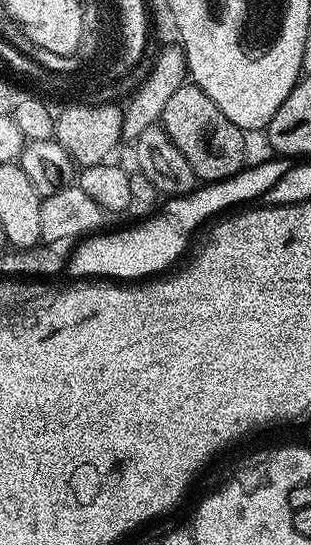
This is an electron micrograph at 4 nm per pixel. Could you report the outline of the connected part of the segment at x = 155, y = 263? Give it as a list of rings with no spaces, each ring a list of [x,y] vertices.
[[[271,156],[268,162],[259,162],[256,166],[248,165],[232,178],[208,182],[179,197],[168,197],[167,207],[160,214],[153,215],[148,222],[139,222],[136,226],[127,226],[124,230],[113,231],[112,234],[99,232],[80,241],[72,252],[66,273],[72,274],[72,279],[75,280],[147,280],[152,276],[162,275],[170,271],[170,266],[186,252],[195,229],[202,222],[210,223],[216,216],[240,204],[251,204],[262,199],[269,188],[273,188],[273,184],[277,184],[277,180],[281,180],[281,176],[289,172],[291,165],[286,157]]]

